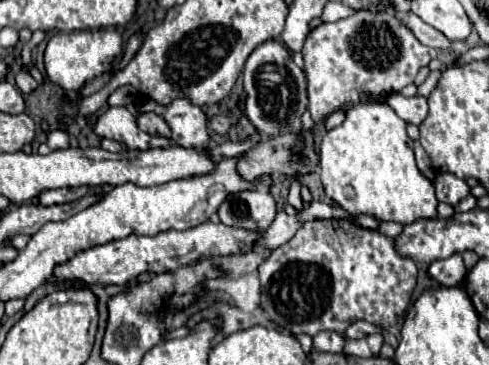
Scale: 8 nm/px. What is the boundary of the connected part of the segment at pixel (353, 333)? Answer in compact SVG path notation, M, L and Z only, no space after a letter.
M355 321L355 323L351 323L351 327L345 331L345 337L347 337L347 339L363 339L363 337L373 335L373 333L383 333L383 329L381 329L379 325L367 323L367 321Z

